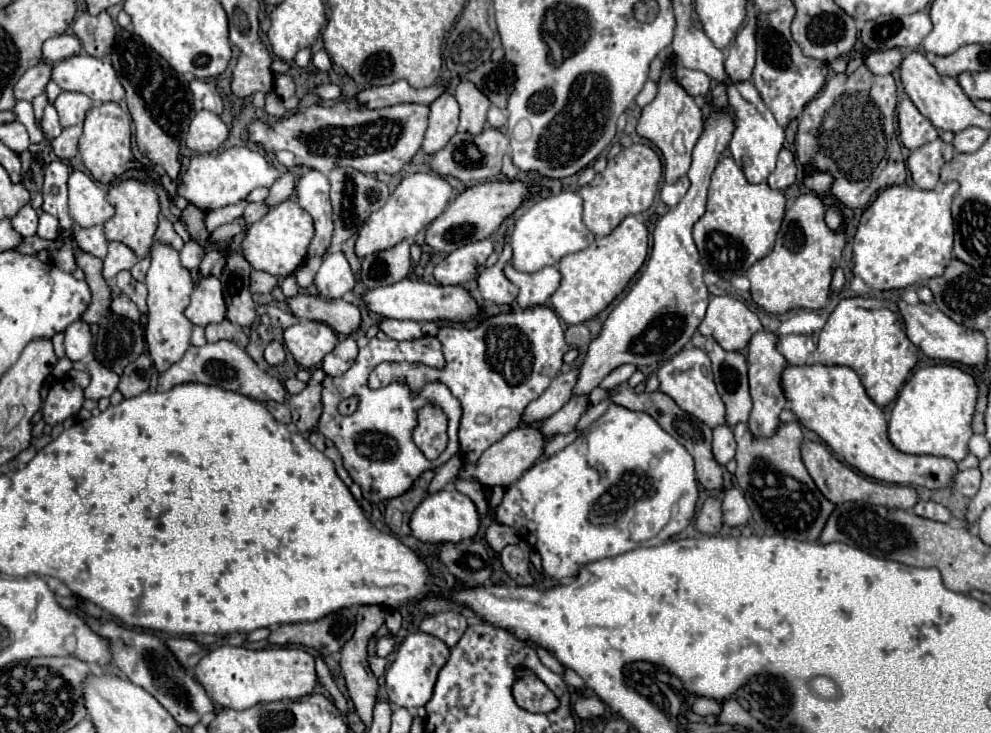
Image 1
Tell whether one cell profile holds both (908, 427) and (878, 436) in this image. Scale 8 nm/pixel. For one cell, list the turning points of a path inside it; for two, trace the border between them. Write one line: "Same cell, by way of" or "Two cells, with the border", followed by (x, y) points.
Two cells, with the border (888, 414), (888, 436), (892, 444), (900, 452), (943, 456), (951, 458), (958, 463)

